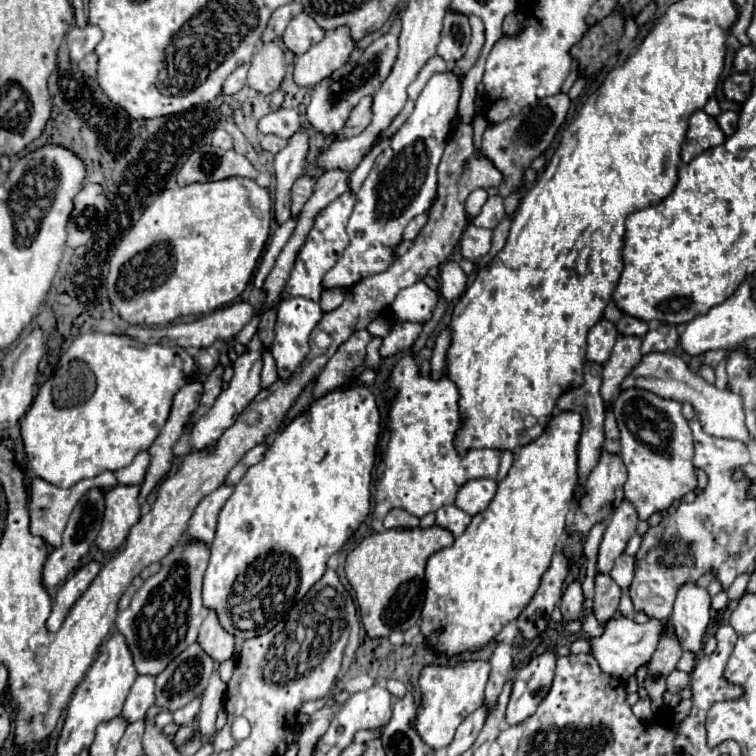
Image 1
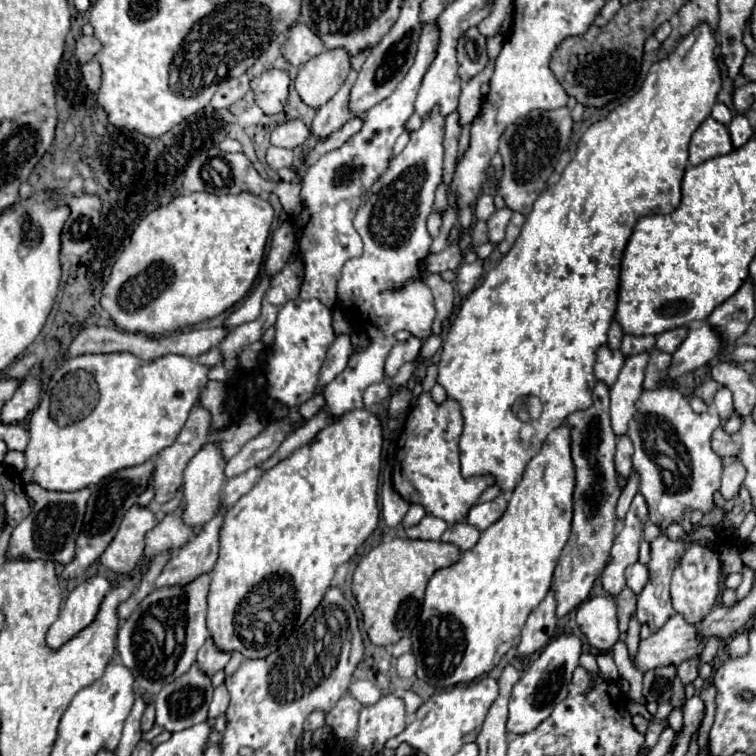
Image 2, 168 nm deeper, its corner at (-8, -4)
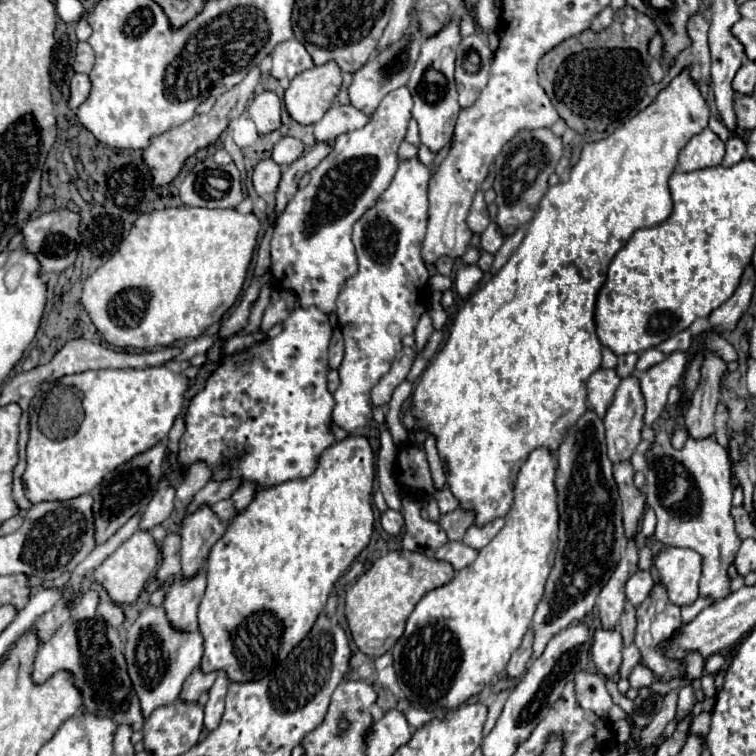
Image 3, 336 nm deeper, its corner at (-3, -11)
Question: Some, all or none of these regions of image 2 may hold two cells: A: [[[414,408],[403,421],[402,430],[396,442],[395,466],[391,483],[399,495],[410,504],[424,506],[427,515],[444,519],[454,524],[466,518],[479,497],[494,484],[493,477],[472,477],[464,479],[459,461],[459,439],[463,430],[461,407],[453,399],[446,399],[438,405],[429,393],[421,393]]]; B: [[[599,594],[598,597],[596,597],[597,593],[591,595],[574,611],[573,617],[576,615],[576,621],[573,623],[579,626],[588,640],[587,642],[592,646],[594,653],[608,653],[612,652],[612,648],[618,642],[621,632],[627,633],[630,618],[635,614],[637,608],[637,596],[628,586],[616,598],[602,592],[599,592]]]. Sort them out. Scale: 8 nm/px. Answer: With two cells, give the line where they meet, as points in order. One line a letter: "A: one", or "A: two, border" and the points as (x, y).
A: one
B: two, border (615, 598), (616, 615), (620, 632)

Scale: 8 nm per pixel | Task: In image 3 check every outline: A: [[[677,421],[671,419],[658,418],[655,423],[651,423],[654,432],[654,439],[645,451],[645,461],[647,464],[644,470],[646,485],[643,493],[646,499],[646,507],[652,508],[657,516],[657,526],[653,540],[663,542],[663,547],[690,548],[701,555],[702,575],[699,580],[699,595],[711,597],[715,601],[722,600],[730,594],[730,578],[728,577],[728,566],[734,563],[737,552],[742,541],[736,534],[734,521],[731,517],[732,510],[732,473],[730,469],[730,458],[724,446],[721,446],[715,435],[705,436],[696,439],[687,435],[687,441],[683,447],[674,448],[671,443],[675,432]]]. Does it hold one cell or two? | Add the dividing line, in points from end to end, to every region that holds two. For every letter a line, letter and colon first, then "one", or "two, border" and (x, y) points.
A: one

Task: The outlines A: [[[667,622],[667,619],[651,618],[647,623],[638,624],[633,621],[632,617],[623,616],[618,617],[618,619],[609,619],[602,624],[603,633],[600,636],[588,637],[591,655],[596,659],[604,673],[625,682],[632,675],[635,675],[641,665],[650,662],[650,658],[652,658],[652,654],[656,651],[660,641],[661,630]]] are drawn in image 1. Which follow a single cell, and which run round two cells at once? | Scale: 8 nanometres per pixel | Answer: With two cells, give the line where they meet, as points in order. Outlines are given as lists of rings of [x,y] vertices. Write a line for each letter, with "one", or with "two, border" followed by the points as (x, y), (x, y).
A: one

